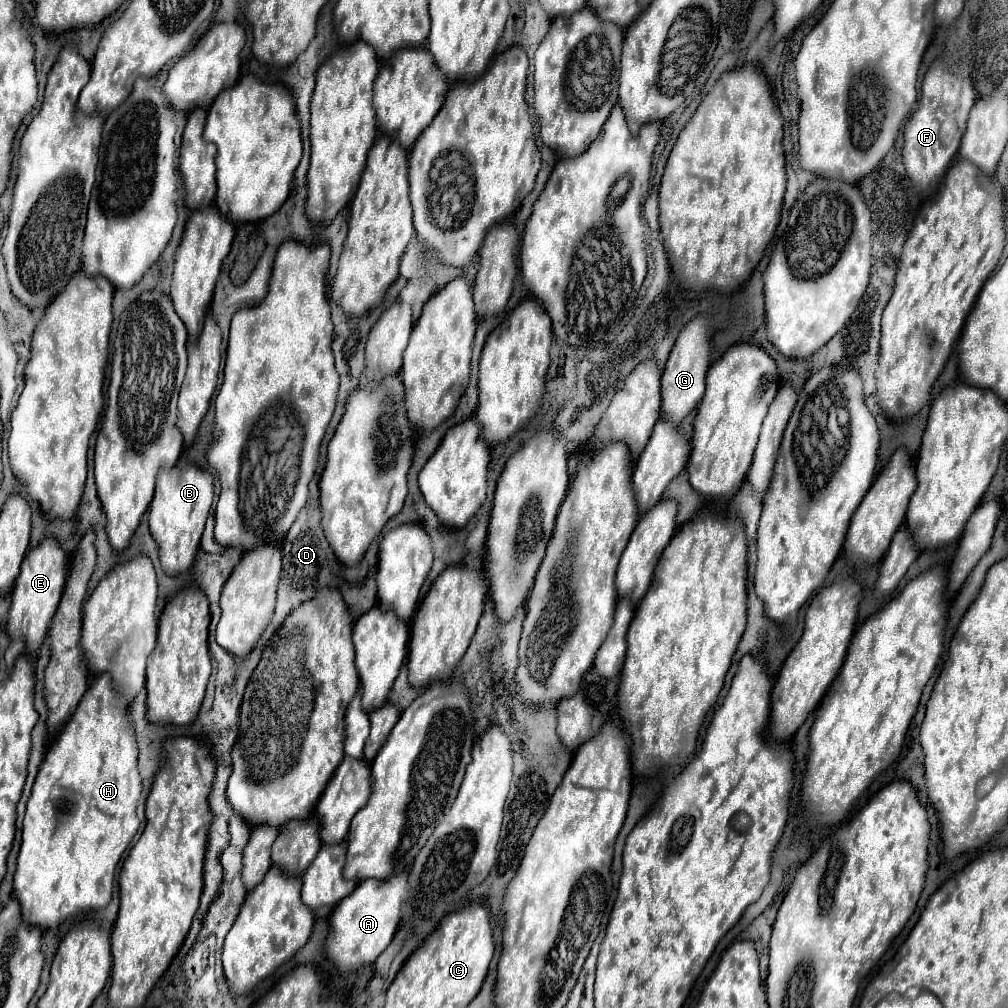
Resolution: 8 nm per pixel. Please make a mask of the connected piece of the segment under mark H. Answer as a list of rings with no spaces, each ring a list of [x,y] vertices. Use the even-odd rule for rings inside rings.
[[[101,674],[89,684],[89,692],[81,698],[77,712],[47,750],[33,784],[33,794],[27,802],[23,840],[13,882],[13,892],[27,924],[43,930],[49,926],[57,928],[73,912],[89,908],[101,910],[109,904],[117,862],[139,828],[135,816],[135,806],[141,794],[137,756],[139,748],[129,718],[129,700],[125,700],[125,696],[113,686],[109,674]]]

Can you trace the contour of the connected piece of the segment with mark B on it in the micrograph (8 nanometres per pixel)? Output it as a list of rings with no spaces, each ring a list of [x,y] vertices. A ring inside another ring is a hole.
[[[179,460],[173,468],[163,468],[157,474],[157,488],[153,504],[149,506],[149,528],[159,544],[159,558],[163,570],[173,576],[189,570],[193,564],[205,520],[209,516],[213,500],[213,478],[211,474],[199,470],[187,460]]]

